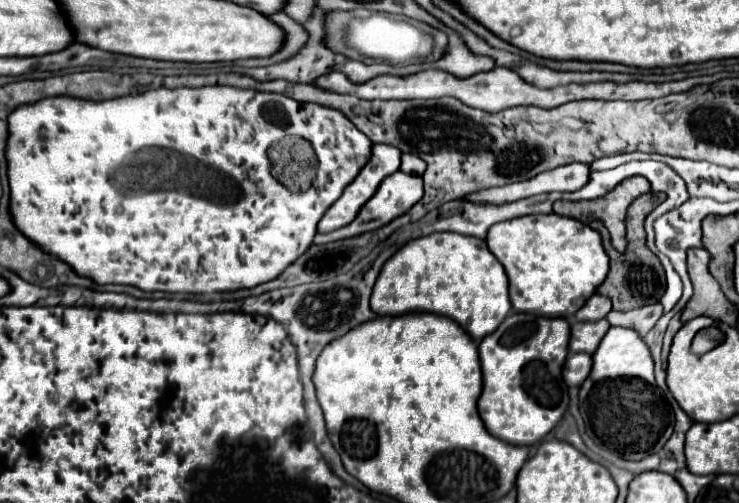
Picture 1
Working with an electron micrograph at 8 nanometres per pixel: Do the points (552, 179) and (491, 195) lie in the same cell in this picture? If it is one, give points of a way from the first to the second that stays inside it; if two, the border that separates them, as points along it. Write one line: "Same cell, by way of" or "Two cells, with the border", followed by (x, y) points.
Same cell, by way of (522, 185)

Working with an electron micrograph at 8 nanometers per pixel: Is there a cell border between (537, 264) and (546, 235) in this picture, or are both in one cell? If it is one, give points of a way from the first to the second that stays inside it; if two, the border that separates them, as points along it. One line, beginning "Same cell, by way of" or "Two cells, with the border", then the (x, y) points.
Same cell, by way of (534, 259), (530, 249)

